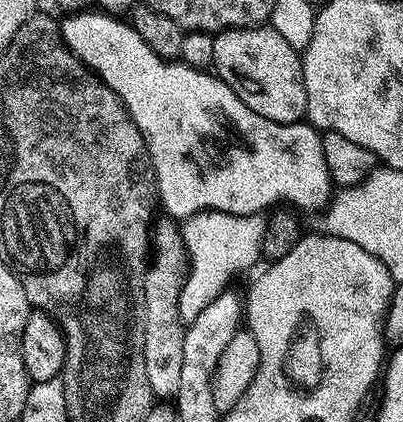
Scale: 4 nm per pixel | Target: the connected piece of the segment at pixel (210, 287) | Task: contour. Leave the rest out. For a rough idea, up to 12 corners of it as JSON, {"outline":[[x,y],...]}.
{"outline":[[214,209],[184,218],[196,319],[259,261],[266,218]]}

